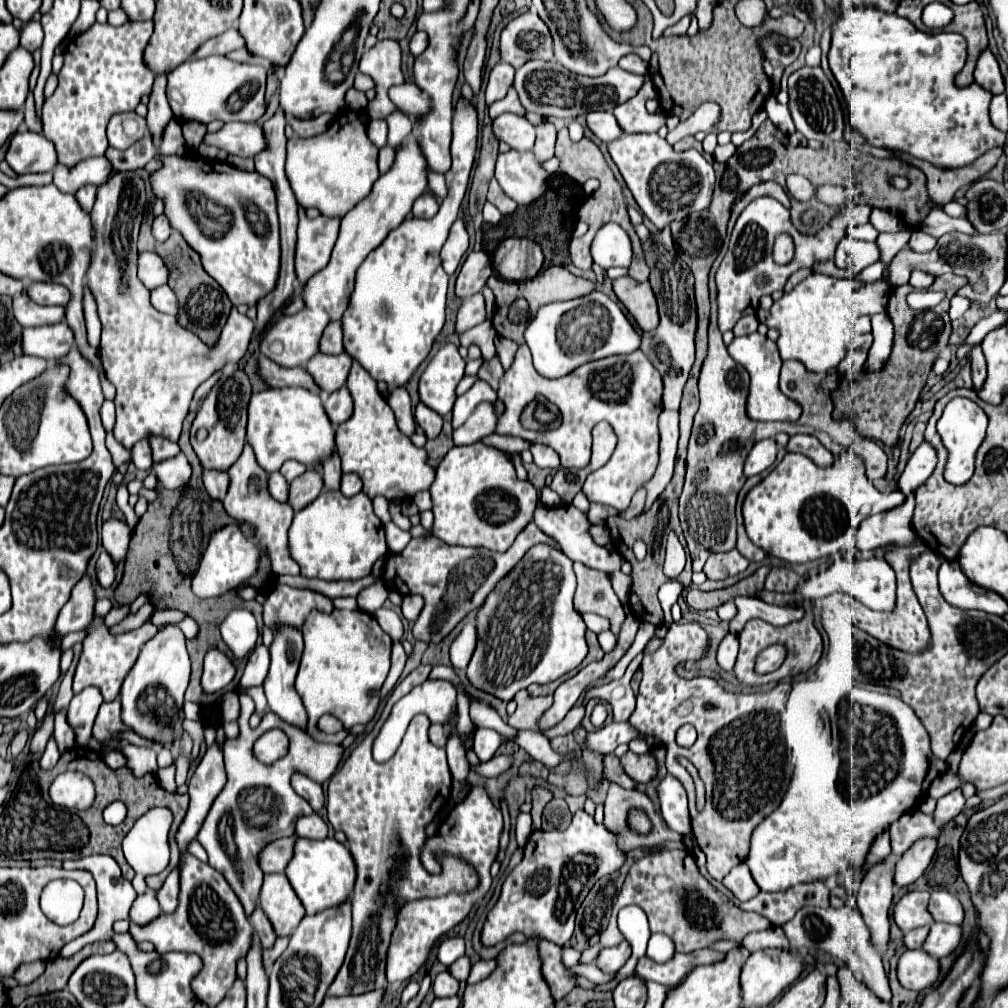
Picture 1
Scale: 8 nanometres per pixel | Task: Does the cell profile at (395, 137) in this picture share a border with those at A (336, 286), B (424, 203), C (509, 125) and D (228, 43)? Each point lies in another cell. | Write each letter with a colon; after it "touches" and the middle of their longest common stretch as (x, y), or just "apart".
A: touches (402, 141)
B: apart
C: apart
D: apart

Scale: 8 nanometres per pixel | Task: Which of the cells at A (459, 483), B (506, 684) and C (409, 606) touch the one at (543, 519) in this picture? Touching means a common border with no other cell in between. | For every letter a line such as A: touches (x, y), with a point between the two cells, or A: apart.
A: touches (534, 511)
B: touches (564, 552)
C: apart

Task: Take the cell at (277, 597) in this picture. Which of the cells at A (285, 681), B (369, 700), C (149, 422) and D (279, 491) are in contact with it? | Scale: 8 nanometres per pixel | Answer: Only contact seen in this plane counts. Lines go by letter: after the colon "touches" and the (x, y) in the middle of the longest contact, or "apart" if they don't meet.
A: touches (285, 624)
B: touches (317, 610)
C: apart
D: apart

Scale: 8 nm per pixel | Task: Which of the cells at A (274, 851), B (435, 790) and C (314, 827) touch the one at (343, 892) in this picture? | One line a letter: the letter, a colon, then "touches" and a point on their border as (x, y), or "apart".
A: touches (292, 856)
B: touches (356, 869)
C: touches (312, 838)

